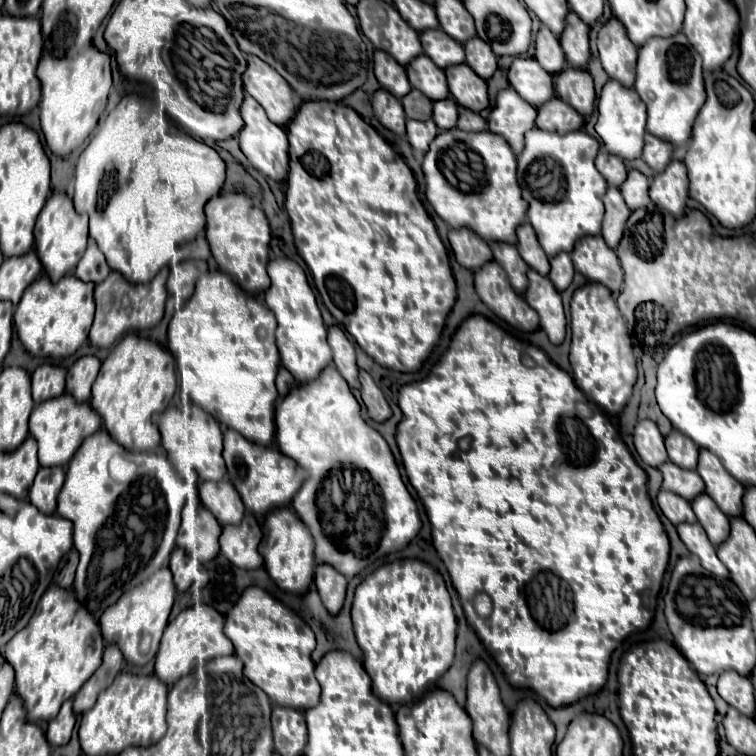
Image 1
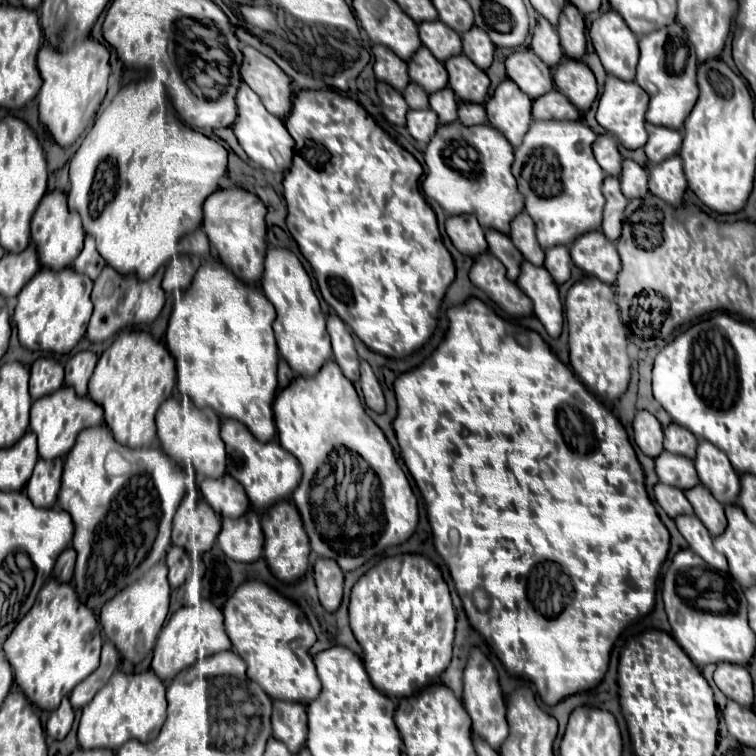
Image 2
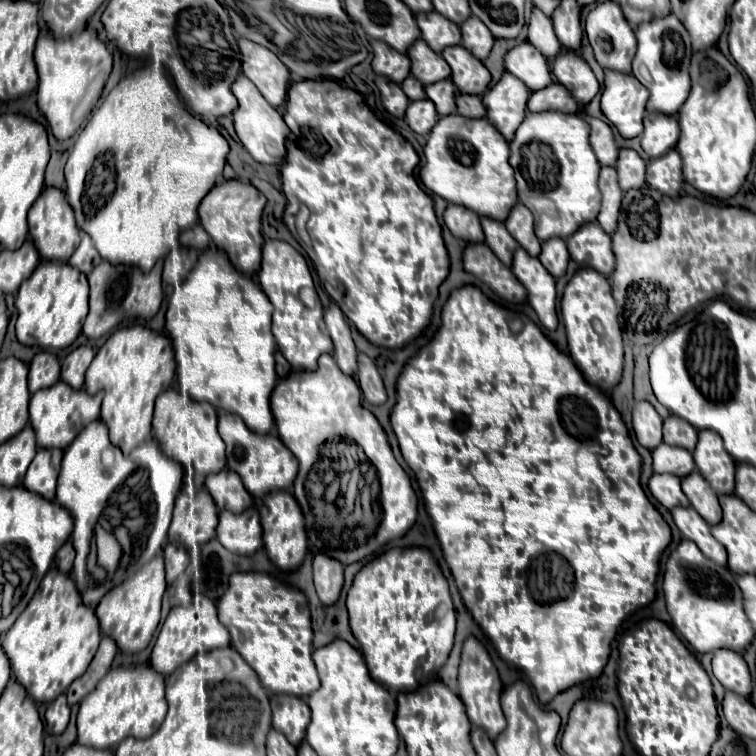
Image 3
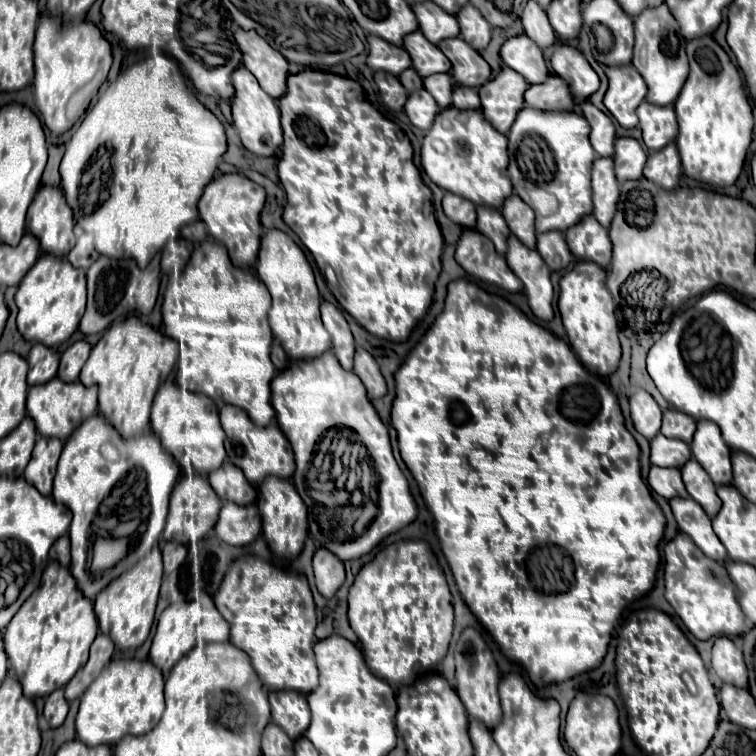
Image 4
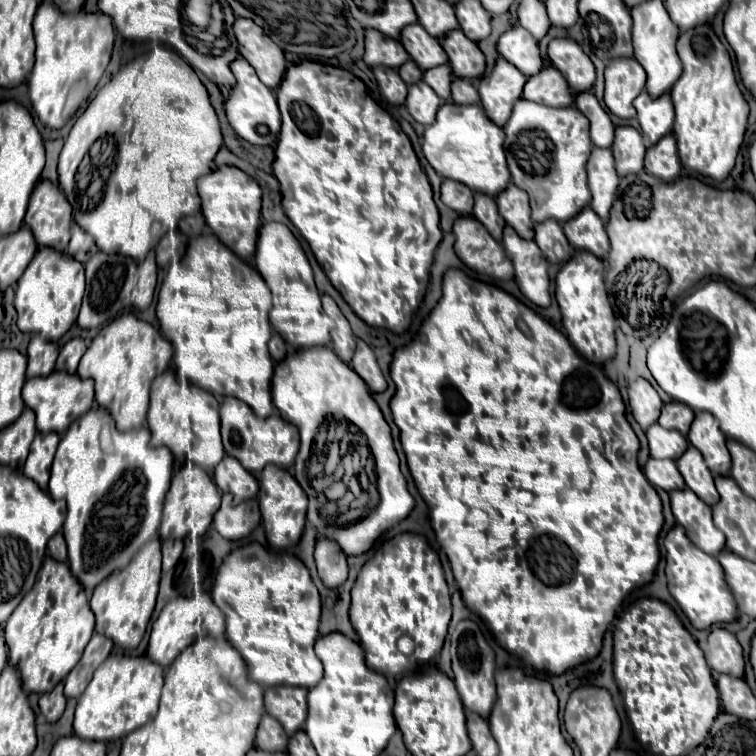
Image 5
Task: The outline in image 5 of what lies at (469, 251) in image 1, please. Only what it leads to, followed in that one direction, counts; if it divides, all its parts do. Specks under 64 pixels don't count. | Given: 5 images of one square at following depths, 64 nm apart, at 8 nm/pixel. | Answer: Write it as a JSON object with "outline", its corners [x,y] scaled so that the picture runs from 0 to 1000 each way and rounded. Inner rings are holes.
{"outline":[[[587,235],[585,238],[585,267],[601,275],[606,283],[624,283],[627,257],[616,243]]]}

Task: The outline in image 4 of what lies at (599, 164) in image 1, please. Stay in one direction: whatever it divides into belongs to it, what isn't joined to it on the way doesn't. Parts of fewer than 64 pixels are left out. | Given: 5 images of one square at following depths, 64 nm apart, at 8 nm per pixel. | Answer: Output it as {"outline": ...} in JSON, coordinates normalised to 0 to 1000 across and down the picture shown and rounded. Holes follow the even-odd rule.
{"outline":[[[772,132],[767,138],[767,148],[780,161],[780,169],[783,169],[780,188],[786,193],[786,198],[791,201],[791,206],[810,206],[812,185],[815,185],[810,159],[796,146],[791,146],[780,132]]]}

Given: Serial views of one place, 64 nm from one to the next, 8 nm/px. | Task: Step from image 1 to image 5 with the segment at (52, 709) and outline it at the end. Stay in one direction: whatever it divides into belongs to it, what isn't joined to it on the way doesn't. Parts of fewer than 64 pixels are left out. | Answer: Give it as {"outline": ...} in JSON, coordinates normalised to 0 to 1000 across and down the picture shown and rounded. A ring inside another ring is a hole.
{"outline":[[[61,738],[45,778],[29,791],[5,828],[11,876],[26,884],[34,915],[63,915],[101,881],[111,854],[124,839],[124,815],[108,772],[95,762],[87,743]]]}

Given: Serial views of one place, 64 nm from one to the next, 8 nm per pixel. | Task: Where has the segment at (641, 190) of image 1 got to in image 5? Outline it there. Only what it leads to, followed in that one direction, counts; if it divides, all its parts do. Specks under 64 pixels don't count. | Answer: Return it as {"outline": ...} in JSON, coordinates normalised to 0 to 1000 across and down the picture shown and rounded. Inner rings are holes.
{"outline":[[[815,167],[810,204],[815,212],[815,225],[820,233],[841,230],[852,222],[852,183],[839,167]]]}

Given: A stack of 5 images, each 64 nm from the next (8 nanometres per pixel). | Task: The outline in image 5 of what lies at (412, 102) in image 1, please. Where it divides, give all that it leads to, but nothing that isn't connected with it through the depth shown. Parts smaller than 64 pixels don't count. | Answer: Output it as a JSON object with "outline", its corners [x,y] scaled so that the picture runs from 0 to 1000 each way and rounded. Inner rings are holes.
{"outline":[[[545,77],[526,90],[526,98],[529,98],[529,103],[532,103],[537,111],[545,111],[545,108],[550,108],[550,106],[558,103],[558,93],[556,93],[556,87],[553,87]]]}

